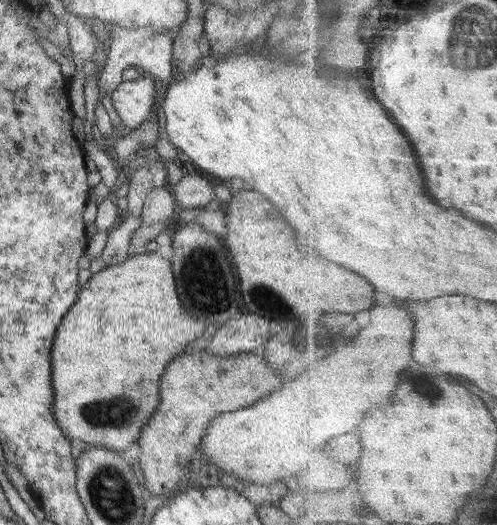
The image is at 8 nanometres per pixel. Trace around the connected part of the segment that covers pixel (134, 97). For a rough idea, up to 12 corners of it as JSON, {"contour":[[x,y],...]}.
{"contour":[[145,73],[120,81],[110,99],[122,126],[154,110],[157,82]]}

